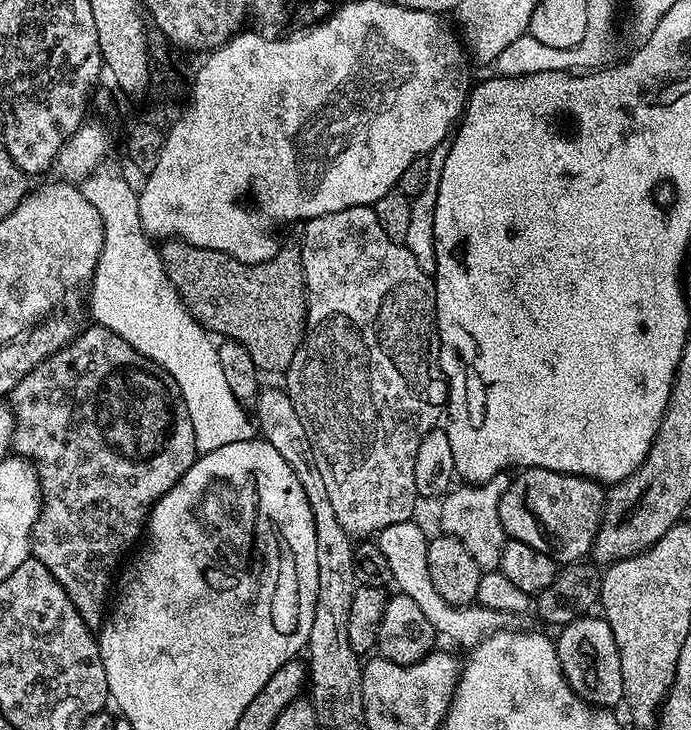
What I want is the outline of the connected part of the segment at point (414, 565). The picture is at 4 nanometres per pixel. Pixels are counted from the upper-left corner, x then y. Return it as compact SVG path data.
M407 520L398 522L394 526L386 526L378 533L378 543L382 554L386 554L386 562L390 562L390 574L392 584L395 585L403 595L414 598L414 603L426 614L430 626L434 626L441 637L449 636L456 644L471 646L485 640L491 632L502 632L511 629L514 617L510 614L502 614L494 610L486 610L479 606L466 608L455 608L438 590L434 590L434 582L430 578L430 570L426 562L428 553L429 537L424 536L422 529L416 522Z

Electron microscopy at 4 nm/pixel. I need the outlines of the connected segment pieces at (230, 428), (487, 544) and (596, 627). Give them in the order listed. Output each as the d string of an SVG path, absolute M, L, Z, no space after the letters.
M100 166L83 181L84 197L98 210L98 218L102 218L102 254L98 258L96 273L92 275L92 316L97 325L130 342L138 354L142 354L153 364L159 366L172 377L172 381L180 388L182 398L186 402L186 410L190 414L190 426L194 426L194 442L197 453L218 450L218 446L230 446L230 442L246 442L257 435L258 428L253 417L244 413L245 405L236 399L234 390L230 390L230 382L226 382L226 373L222 370L222 362L218 362L218 347L212 344L213 337L202 327L182 302L182 298L174 290L170 278L166 274L164 264L160 260L159 247L153 237L146 235L142 226L142 218L138 214L140 201L137 189L116 168Z
M501 474L487 480L484 484L475 486L453 487L448 495L443 497L440 508L439 531L446 536L458 538L466 550L470 550L470 558L478 562L481 572L495 572L500 567L502 546L506 539L504 527L498 518L498 506L502 494L507 490L510 480L507 475Z
M589 614L563 625L559 632L560 637L557 635L554 643L568 685L593 706L619 705L624 698L622 658L618 658L618 642L614 642L614 634L608 623L603 618Z

